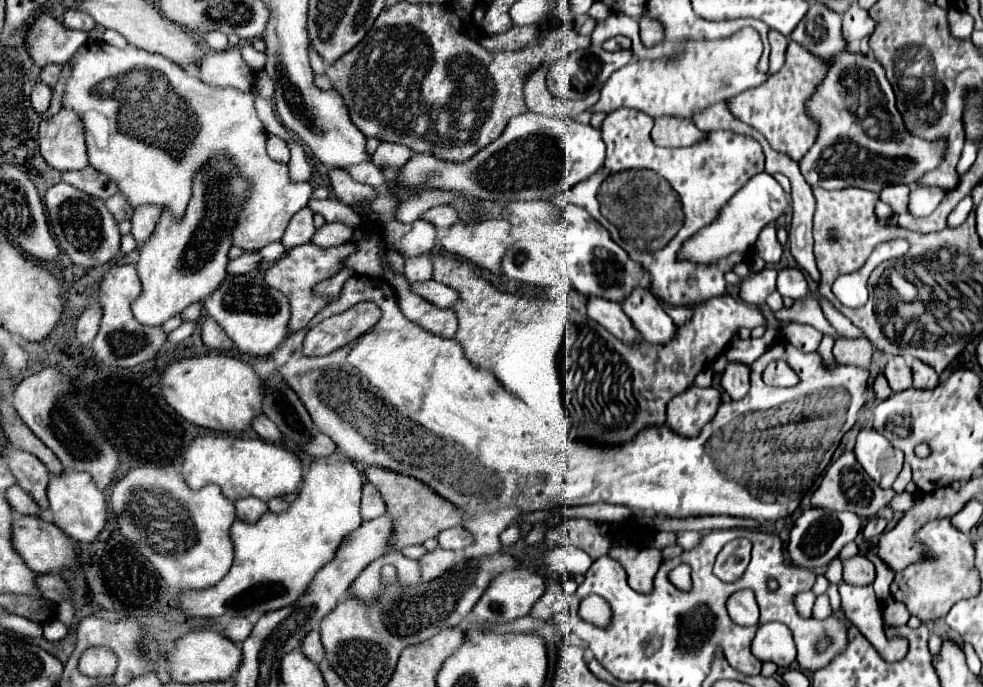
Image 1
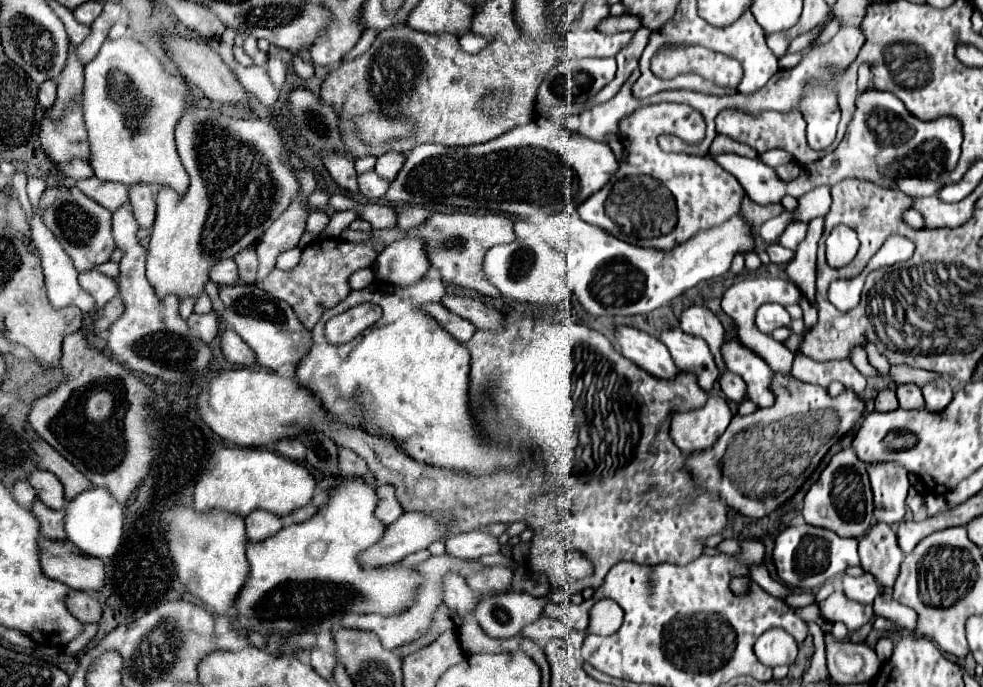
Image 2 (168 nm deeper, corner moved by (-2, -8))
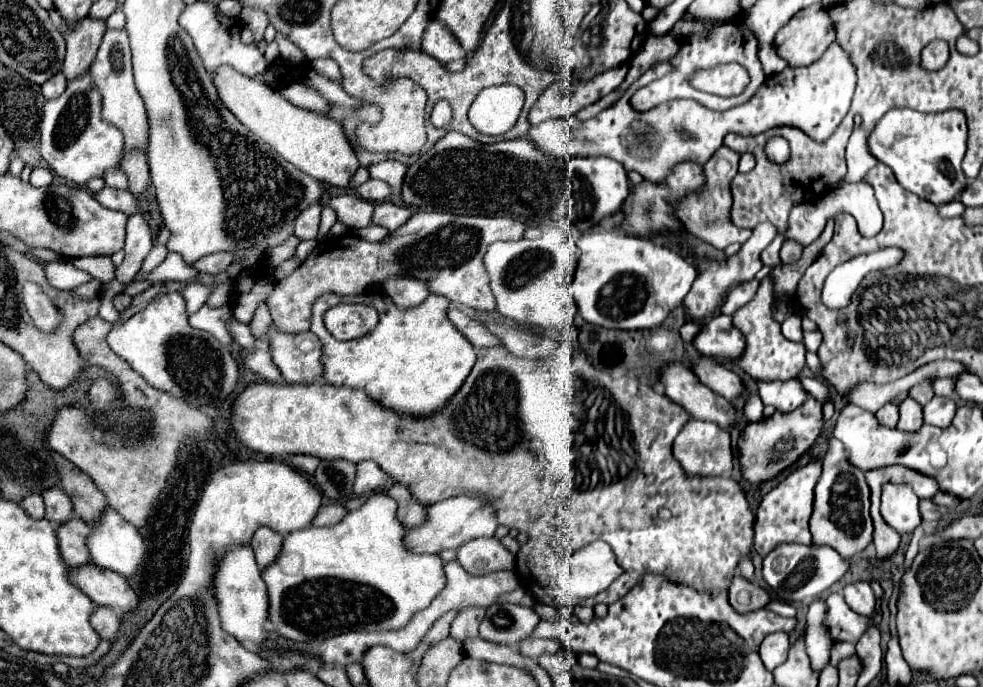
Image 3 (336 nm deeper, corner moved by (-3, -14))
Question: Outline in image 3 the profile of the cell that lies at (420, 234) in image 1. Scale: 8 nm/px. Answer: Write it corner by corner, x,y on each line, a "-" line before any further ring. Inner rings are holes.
391,276
391,280
385,280
381,284
381,288
387,296
391,296
391,300
399,308
417,306
429,296
427,284
423,284
423,280
415,280
411,276

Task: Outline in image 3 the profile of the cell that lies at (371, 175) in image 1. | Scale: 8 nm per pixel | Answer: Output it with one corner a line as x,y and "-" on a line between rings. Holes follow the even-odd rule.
367,180
365,184
361,184
357,188
357,194
371,204
381,204
381,202
389,200
391,188
387,184
383,184
381,180

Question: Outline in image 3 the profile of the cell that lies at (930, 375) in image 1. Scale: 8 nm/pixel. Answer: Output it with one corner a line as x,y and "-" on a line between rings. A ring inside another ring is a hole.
935,396
927,402
927,406
923,408
925,414
925,422
931,426
939,426
939,428
947,428
955,416
957,404
951,398
941,398

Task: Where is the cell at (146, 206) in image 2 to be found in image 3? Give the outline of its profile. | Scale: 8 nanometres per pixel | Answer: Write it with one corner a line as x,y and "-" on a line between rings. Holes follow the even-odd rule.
129,152
123,158
123,172
129,178
129,190
135,196
135,200
139,200
147,190
149,190
149,164
147,164
147,156
145,152

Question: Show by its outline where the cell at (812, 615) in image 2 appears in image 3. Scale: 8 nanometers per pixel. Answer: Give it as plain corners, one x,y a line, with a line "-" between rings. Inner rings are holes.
775,600
775,602
767,604
765,608
773,610
773,612
775,612
775,614
779,614
779,616
785,616
785,618
795,618
795,614
797,614
795,606
791,606
791,604
789,604
789,602
785,602
785,600

